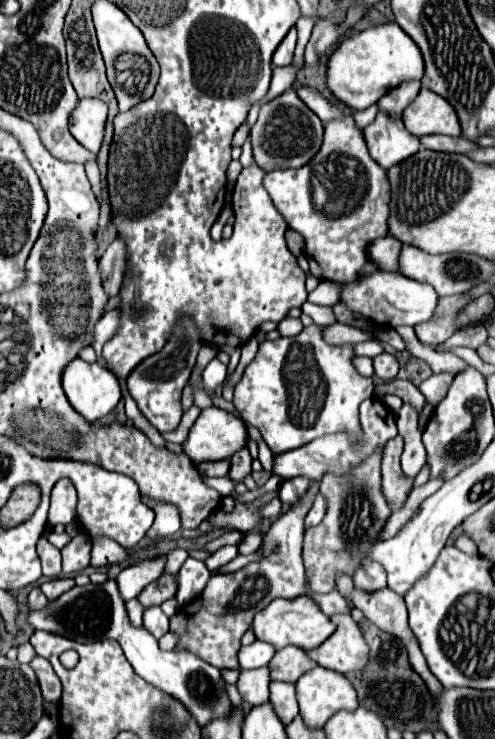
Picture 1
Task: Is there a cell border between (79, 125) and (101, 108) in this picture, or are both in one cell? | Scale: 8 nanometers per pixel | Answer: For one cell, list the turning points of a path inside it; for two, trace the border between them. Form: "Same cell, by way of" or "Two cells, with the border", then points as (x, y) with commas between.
Same cell, by way of (88, 115)

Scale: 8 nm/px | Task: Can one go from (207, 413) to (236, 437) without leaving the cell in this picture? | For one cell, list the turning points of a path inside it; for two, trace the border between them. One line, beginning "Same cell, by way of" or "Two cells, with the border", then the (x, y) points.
Same cell, by way of (222, 428)

